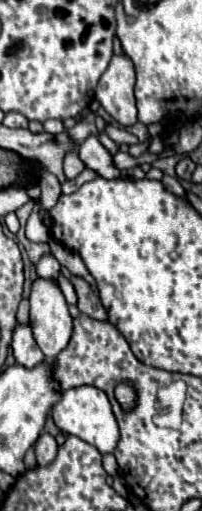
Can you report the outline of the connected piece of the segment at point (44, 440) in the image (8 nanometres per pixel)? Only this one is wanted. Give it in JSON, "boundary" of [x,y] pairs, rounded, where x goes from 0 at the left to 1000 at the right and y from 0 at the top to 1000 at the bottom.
{"boundary":[[[213,847],[183,859],[183,867],[173,867],[173,886],[183,886],[183,906],[203,914],[233,914],[243,906],[262,906],[272,894],[282,894],[282,867],[272,867],[272,859],[252,851]]]}

